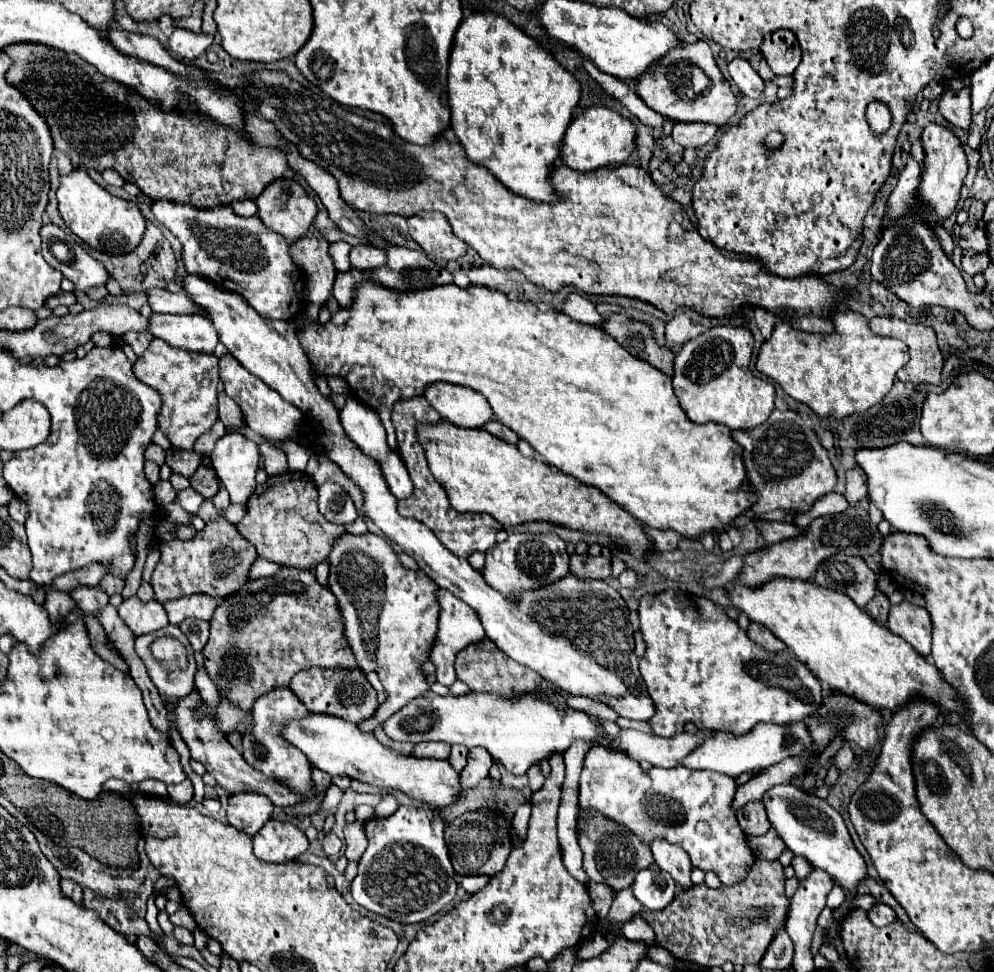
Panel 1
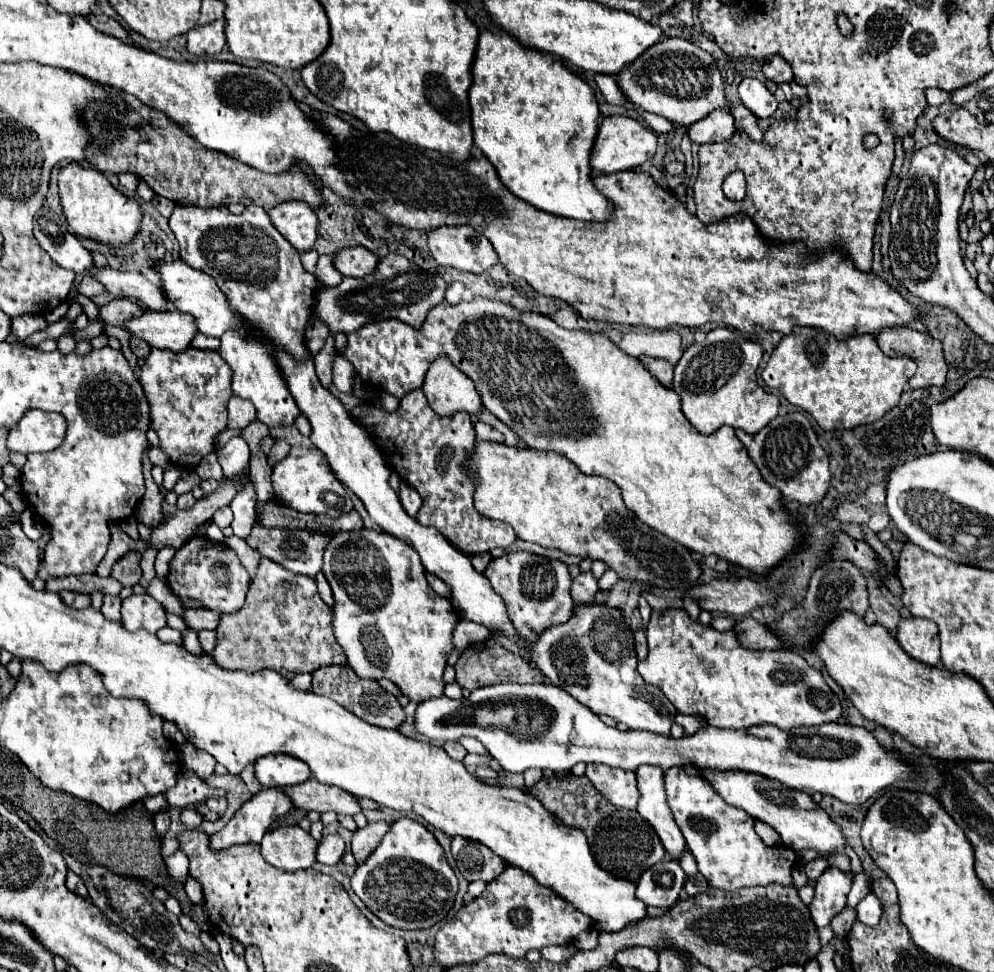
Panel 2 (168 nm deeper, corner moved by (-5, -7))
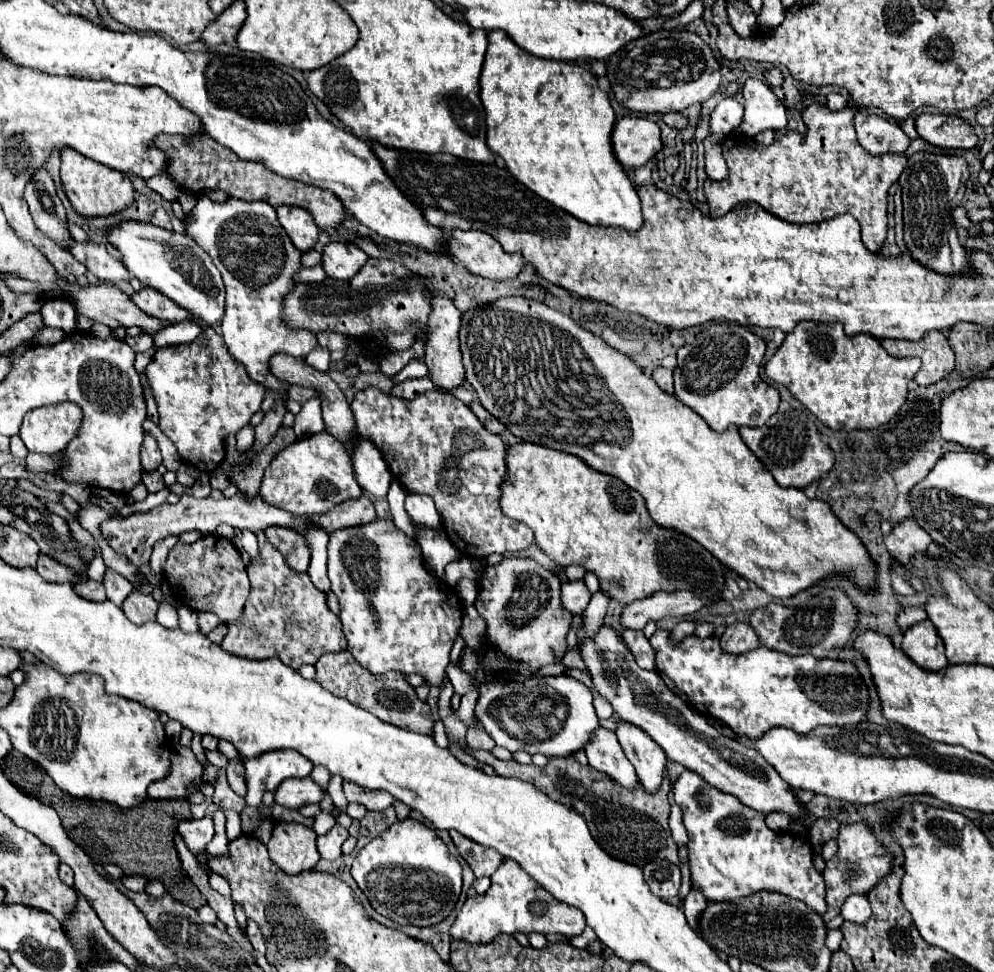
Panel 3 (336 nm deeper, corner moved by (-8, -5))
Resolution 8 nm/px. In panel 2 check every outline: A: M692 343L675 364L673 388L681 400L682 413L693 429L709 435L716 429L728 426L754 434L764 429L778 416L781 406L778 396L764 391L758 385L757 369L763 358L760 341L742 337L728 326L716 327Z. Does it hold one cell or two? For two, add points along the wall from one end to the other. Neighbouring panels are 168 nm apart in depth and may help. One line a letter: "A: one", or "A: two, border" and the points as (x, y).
A: one

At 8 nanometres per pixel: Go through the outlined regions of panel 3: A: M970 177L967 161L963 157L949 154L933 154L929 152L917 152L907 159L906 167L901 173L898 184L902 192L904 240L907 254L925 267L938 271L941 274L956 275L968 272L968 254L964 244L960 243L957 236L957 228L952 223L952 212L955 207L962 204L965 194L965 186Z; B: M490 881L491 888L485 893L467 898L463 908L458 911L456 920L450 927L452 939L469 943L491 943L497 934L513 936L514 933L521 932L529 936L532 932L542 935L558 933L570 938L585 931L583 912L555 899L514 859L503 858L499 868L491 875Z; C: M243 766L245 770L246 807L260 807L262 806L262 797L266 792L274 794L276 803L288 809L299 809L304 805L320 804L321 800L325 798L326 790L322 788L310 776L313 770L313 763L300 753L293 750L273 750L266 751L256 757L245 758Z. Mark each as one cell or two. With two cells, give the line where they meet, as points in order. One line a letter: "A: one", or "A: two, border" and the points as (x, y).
A: one
B: one
C: two, border (309, 776), (285, 778), (275, 789), (274, 793)

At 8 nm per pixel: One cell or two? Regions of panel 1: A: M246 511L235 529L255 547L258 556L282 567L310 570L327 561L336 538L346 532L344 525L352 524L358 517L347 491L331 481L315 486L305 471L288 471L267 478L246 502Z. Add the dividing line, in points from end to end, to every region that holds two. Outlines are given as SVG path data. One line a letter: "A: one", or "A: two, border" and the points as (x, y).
A: two, border (316, 486), (318, 511), (327, 520), (343, 526)

